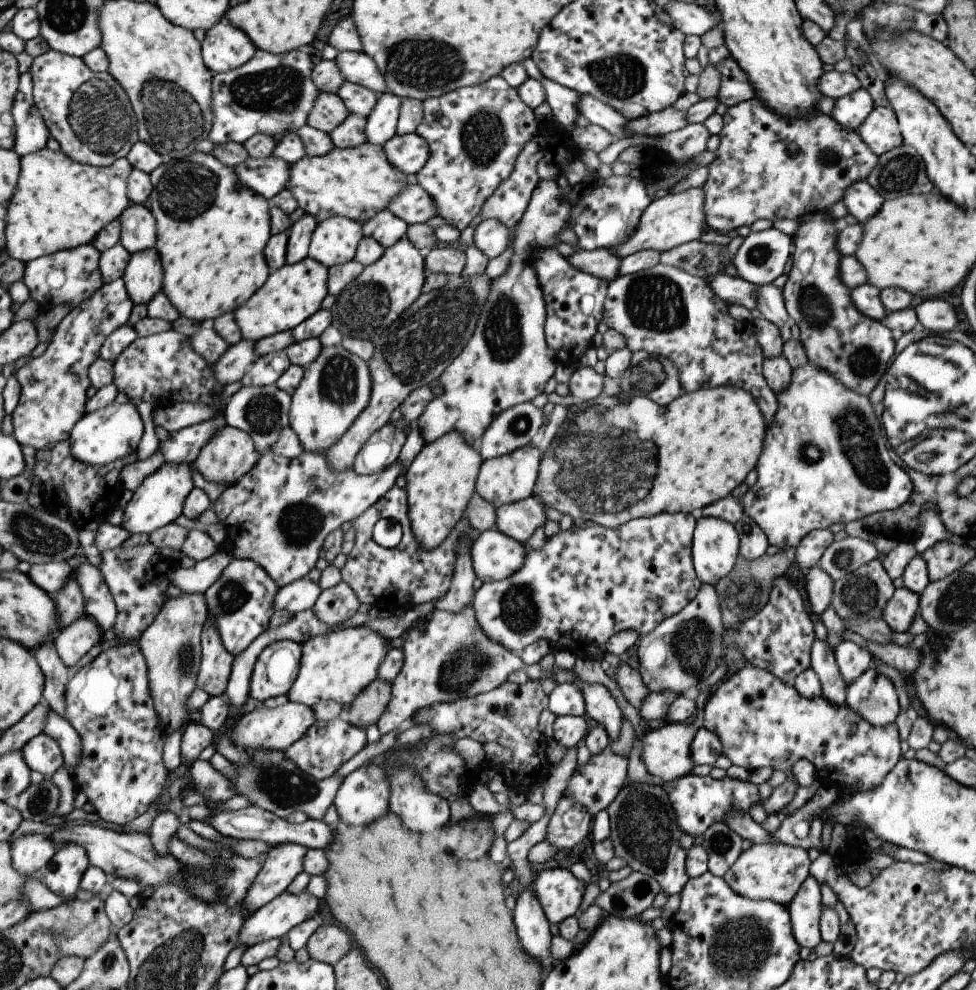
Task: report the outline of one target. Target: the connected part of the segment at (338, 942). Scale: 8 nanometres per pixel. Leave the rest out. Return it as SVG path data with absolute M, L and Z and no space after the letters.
M321 924L304 947L309 958L333 966L351 948L351 942L341 928Z

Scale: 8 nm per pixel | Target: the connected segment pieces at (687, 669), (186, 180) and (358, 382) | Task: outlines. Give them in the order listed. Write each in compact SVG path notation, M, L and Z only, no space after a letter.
M701 584L697 594L677 614L664 618L657 626L653 627L647 634L638 638L639 644L636 649L635 658L638 663L637 670L642 678L643 684L649 693L671 691L678 696L685 694L693 695L694 687L703 678L709 676L716 667L715 662L724 654L722 648L722 632L725 628L720 615L720 602L714 585Z
M195 151L183 159L171 160L169 163L160 164L154 171L149 174L152 187L146 202L147 208L151 211L152 218L156 222L156 241L155 250L162 266L162 289L161 293L169 299L172 307L178 310L180 316L184 316L196 321L203 321L206 318L214 320L215 317L223 313L233 312L238 306L241 306L256 290L259 290L267 277L270 275L268 271L263 249L270 234L270 214L271 208L268 199L257 194L253 189L245 186L235 174L233 167L221 164L211 153L202 153Z
M340 344L322 347L317 358L304 368L302 379L290 396L288 427L297 435L303 451L323 453L335 444L345 431L356 421L359 413L367 406L372 391L372 378L366 362L345 350Z

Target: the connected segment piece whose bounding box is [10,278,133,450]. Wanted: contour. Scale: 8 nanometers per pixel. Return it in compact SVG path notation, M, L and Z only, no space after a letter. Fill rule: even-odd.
M122 278L101 285L87 300L72 306L56 326L51 340L41 356L30 359L13 374L20 386L20 395L11 411L12 436L22 446L44 449L47 444L53 444L68 438L72 426L84 415L86 403L85 392L89 388L88 368L100 356L100 346L105 338L116 328L127 325L127 318L133 304L128 297Z

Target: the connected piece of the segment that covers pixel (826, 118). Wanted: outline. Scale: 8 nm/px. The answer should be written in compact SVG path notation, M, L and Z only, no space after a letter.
M753 97L729 107L721 117L723 127L717 134L720 143L716 157L708 164L708 175L701 186L706 226L719 234L727 234L744 224L749 226L755 220L773 223L781 218L794 219L809 211L827 209L842 200L844 190L853 182L865 180L878 159L857 132L843 128L829 115L817 110L803 119L782 117Z

